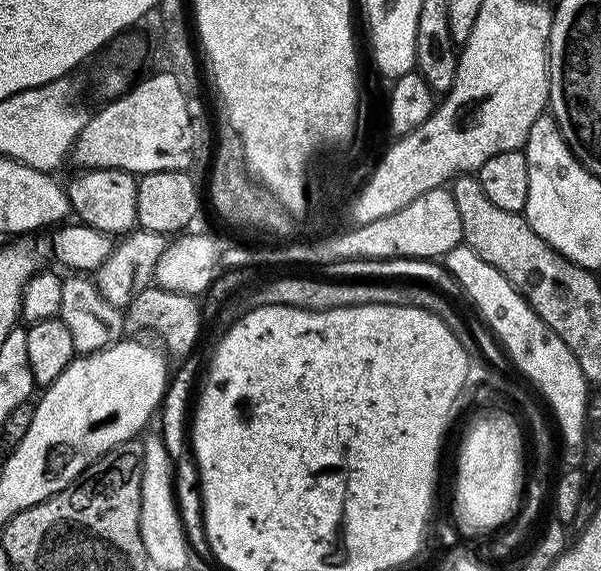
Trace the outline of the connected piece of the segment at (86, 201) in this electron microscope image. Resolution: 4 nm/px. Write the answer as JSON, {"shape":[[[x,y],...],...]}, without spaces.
{"shape":[[[89,168],[77,171],[72,181],[67,181],[68,206],[75,219],[113,238],[123,237],[137,227],[138,186],[137,177],[117,168]]]}

